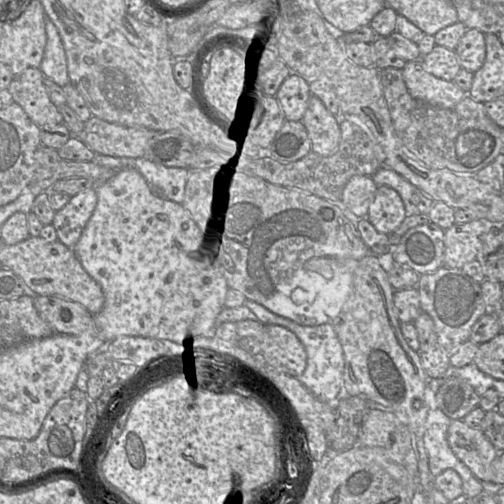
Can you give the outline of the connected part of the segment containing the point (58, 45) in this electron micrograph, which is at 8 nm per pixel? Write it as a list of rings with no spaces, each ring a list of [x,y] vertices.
[[[46,16],[47,45],[40,70],[45,77],[64,88],[69,83],[67,59],[62,39],[55,24]]]

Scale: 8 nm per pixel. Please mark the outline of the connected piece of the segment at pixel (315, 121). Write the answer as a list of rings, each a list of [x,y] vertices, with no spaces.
[[[311,96],[301,120],[311,139],[311,150],[321,156],[331,156],[338,149],[341,130],[334,115],[316,96]]]

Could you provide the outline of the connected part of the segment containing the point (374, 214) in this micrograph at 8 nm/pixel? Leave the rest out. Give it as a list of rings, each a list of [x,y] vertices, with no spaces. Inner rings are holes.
[[[378,186],[365,218],[378,232],[390,235],[406,217],[405,205],[399,193],[388,186]]]

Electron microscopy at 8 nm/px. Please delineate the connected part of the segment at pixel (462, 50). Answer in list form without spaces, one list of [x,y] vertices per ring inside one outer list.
[[[467,29],[455,52],[462,69],[475,73],[485,62],[485,34],[477,29]]]

